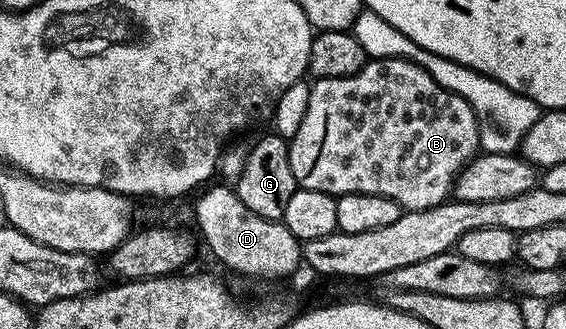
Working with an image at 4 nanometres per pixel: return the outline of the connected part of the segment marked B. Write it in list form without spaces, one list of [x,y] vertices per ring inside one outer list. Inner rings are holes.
[[[370,59],[360,69],[360,73],[352,73],[352,77],[332,77],[331,79],[314,79],[310,83],[308,109],[304,112],[304,121],[300,121],[300,129],[289,139],[288,165],[292,167],[292,177],[296,177],[299,187],[316,189],[320,193],[328,193],[335,197],[343,195],[379,195],[391,199],[403,211],[419,211],[432,209],[436,205],[447,202],[451,198],[454,181],[458,178],[466,164],[479,154],[478,118],[472,113],[472,105],[464,101],[456,93],[444,89],[419,63],[410,59]]]

